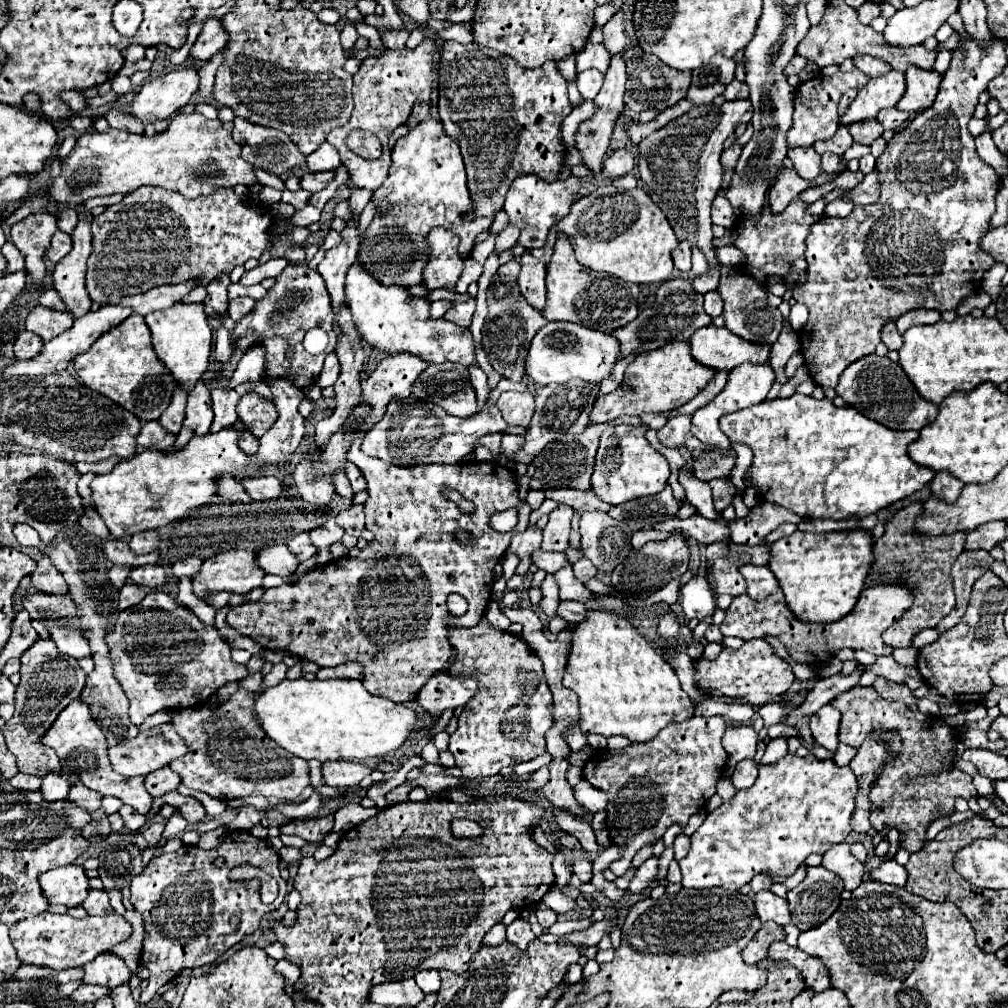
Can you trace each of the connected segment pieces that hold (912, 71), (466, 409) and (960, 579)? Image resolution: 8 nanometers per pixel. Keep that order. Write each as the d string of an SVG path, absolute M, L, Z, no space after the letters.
M911 66L907 68L905 76L907 76L907 92L901 96L897 108L907 112L921 112L929 108L939 92L941 74Z
M431 364L413 384L413 396L429 400L453 416L469 418L479 412L475 388L463 364Z
M963 550L961 556L955 560L953 568L951 568L951 578L953 578L953 586L955 586L955 596L957 596L957 604L955 608L937 624L939 632L945 632L949 628L953 628L959 618L965 614L965 608L969 604L969 594L971 588L975 584L975 580L979 576L983 576L983 572L987 572L993 564L993 558L987 550Z

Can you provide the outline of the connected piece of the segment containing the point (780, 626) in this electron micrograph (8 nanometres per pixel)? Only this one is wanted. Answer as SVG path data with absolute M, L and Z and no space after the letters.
M875 584L861 592L855 608L837 622L831 624L813 624L795 618L795 614L787 608L785 598L781 592L765 598L763 602L751 600L747 594L733 598L731 606L725 610L725 620L719 626L723 636L739 636L743 640L751 638L765 638L777 636L777 640L787 648L791 658L799 664L819 666L827 664L841 648L865 650L875 656L891 656L893 648L881 640L881 634L895 622L903 612L913 604L913 596L905 586L891 586L891 584Z

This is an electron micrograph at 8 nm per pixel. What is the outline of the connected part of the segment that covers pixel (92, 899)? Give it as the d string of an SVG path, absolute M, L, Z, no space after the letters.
M89 890L89 896L83 900L83 908L91 916L107 916L113 912L105 890Z

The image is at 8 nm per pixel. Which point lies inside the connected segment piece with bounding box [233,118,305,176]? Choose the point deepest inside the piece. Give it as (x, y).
(268, 149)

